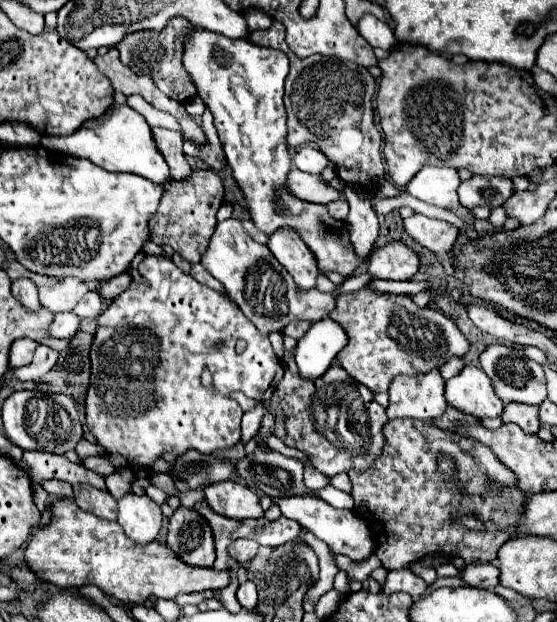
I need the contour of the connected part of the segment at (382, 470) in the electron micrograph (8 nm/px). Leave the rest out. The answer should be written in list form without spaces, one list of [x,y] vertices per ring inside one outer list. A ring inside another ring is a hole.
[[[407,417],[391,419],[383,427],[383,435],[385,435],[385,445],[381,455],[375,459],[375,463],[367,471],[349,471],[349,479],[353,483],[351,497],[355,499],[355,511],[367,523],[367,527],[371,527],[371,533],[377,541],[375,555],[381,559],[383,567],[403,569],[409,567],[413,561],[419,561],[435,551],[443,551],[447,557],[461,557],[465,559],[465,563],[493,561],[497,557],[499,547],[515,533],[513,525],[517,523],[519,511],[525,501],[525,495],[515,487],[515,475],[499,463],[499,459],[493,455],[493,451],[487,445],[463,437],[459,433],[443,431],[427,421],[407,419]],[[441,455],[451,455],[455,459],[459,473],[455,475],[453,481],[445,481],[437,473],[437,459]],[[455,511],[477,513],[485,521],[487,533],[473,533],[453,523],[451,515]]]

